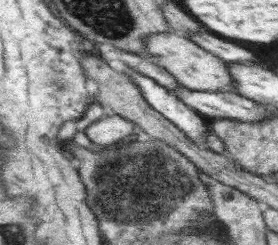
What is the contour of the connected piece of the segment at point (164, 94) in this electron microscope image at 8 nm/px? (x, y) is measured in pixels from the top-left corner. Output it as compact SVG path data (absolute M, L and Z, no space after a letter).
M125 65L124 71L141 87L141 93L151 107L179 126L191 140L205 144L209 132L203 115L181 101L177 94L159 85L155 79L137 72L131 66Z

